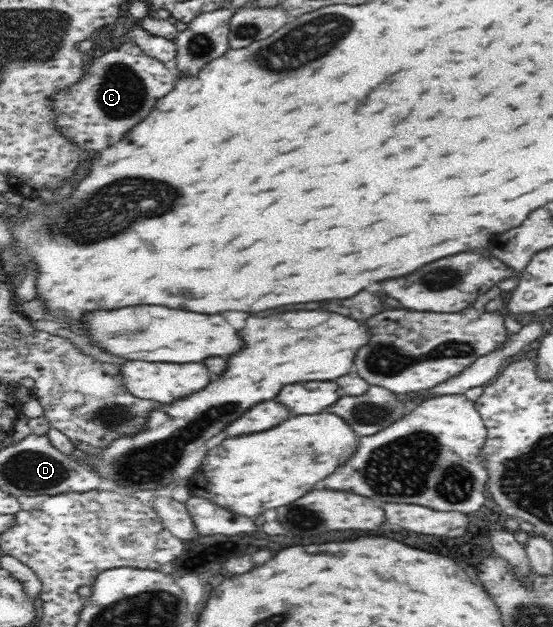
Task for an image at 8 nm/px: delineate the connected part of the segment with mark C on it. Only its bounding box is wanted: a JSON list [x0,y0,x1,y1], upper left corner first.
[55,42,176,150]

